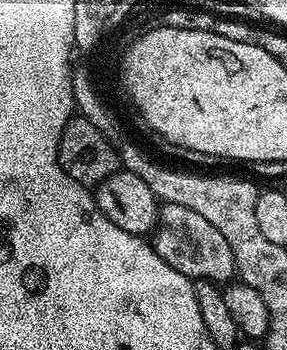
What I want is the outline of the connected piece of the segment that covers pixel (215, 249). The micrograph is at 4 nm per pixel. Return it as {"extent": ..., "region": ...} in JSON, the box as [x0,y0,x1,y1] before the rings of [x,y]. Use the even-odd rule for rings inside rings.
{"extent":[150,203,237,285],"region":[[[164,203],[161,206],[157,227],[150,242],[158,257],[162,257],[172,269],[193,281],[208,279],[218,285],[224,285],[231,282],[237,274],[236,259],[226,237],[205,217],[184,205]]]}

